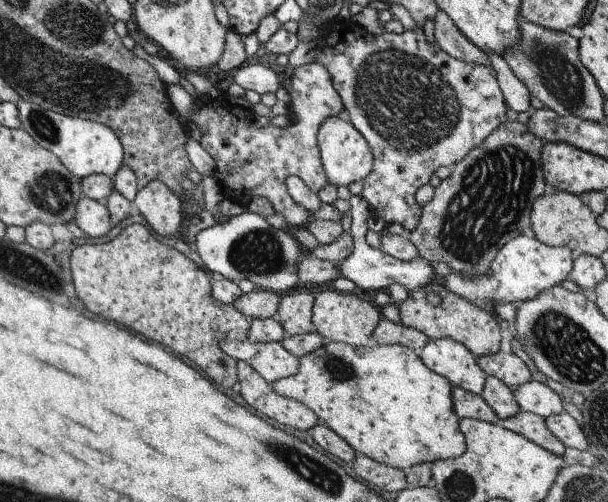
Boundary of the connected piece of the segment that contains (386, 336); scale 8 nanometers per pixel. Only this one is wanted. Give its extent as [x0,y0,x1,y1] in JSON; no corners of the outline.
[372,318,429,352]

